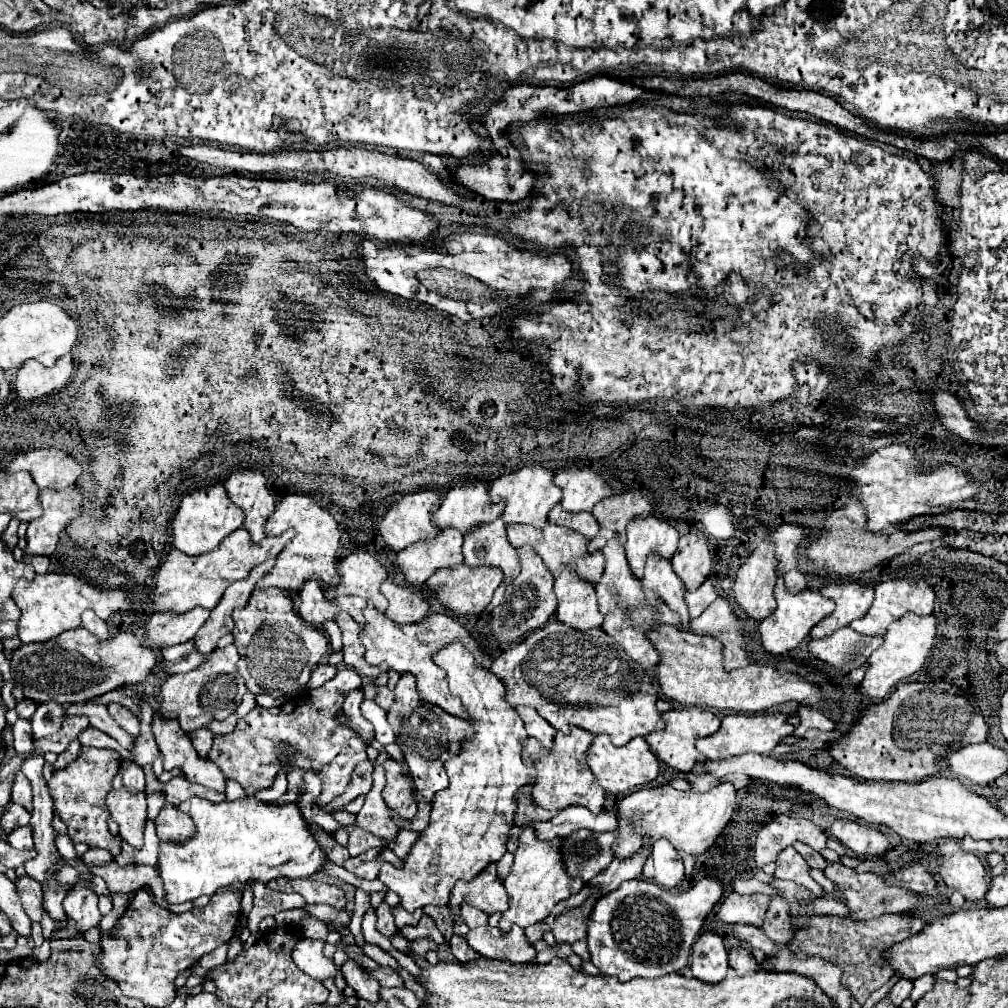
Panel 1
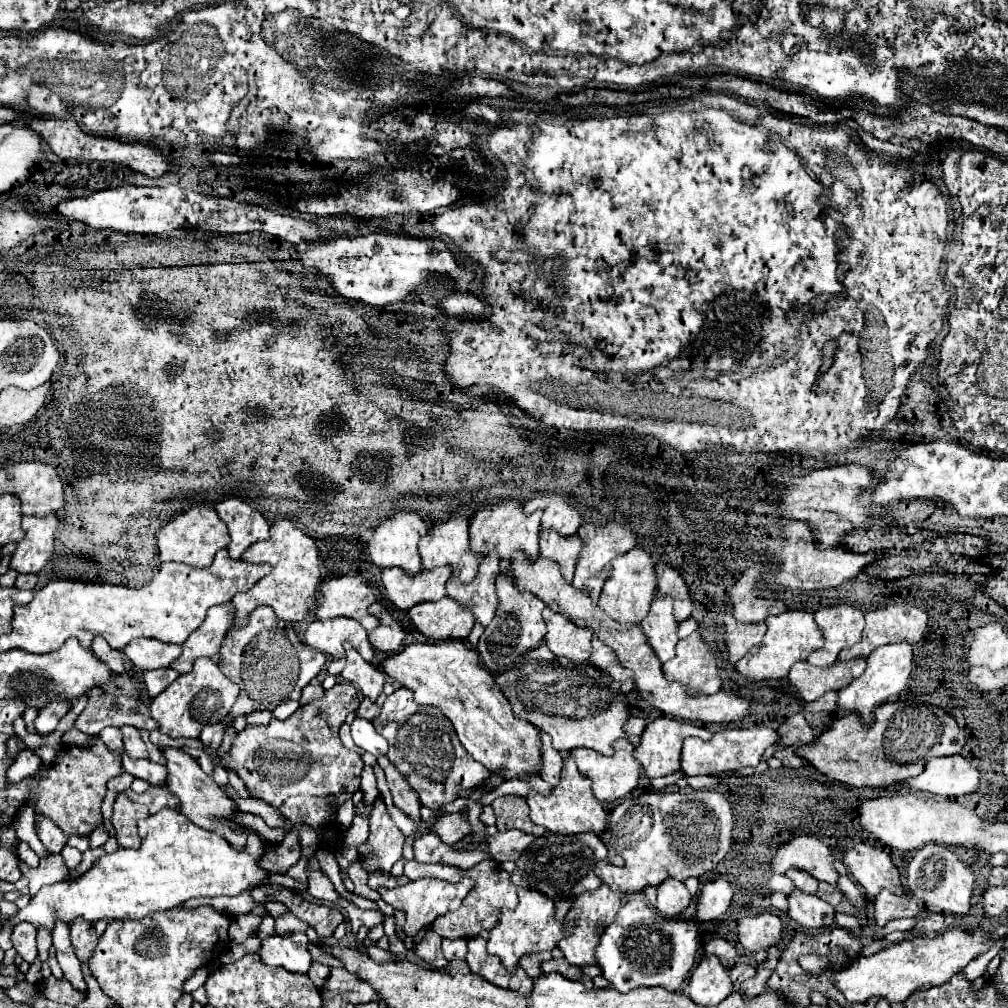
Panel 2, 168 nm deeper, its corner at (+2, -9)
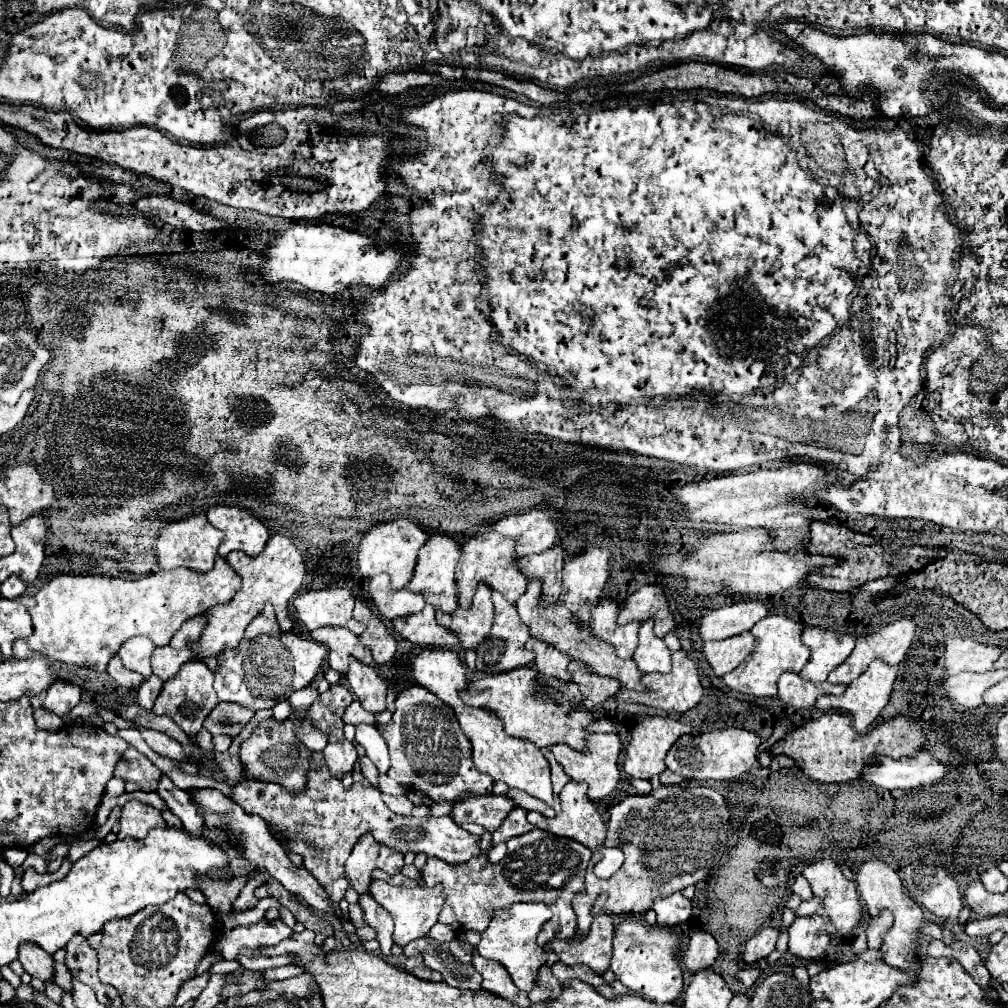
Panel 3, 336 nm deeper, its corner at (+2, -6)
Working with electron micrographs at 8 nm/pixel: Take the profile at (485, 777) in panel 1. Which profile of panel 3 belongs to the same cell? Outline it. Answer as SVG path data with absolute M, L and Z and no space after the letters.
M374 880L374 884L370 884L370 892L374 894L376 902L380 906L384 906L392 918L394 918L394 942L400 944L400 946L406 946L410 940L416 940L416 938L422 938L426 936L426 932L438 922L438 914L444 906L444 900L446 900L446 894L444 894L444 888L440 884L436 884L434 888L404 888L404 886L392 886L384 880Z

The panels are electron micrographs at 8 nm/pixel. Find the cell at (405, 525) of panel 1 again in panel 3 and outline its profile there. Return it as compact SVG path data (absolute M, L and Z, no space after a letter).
M392 520L378 524L366 532L358 546L358 570L364 578L372 578L380 572L388 572L392 578L392 590L406 586L412 580L418 548L426 542L428 534L412 520Z

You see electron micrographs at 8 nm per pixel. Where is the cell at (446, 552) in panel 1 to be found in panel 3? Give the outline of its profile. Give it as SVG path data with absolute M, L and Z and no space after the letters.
M378 574L368 584L370 598L374 600L376 608L390 620L398 616L410 616L420 612L426 606L426 596L420 592L412 592L410 588L402 588L392 592L390 590L390 576Z

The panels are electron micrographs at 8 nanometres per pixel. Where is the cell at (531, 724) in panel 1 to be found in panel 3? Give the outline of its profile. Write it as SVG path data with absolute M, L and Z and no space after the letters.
M546 750L544 756L546 756L546 760L550 762L550 768L552 768L552 788L554 788L554 794L560 794L560 790L564 788L564 784L566 784L570 778L568 778L568 774L560 768L560 764L556 764L556 760L554 760L554 756L552 756L550 750Z

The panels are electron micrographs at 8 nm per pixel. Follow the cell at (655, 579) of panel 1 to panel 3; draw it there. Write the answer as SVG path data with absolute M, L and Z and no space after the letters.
M646 620L638 632L638 648L634 652L634 660L638 668L648 672L668 672L672 668L670 648L664 644L664 638L654 634L654 620Z

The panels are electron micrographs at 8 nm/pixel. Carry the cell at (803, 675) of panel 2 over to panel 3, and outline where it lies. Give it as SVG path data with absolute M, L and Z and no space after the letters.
M784 672L778 680L778 698L790 708L808 708L820 694L818 684L802 680L796 672Z

